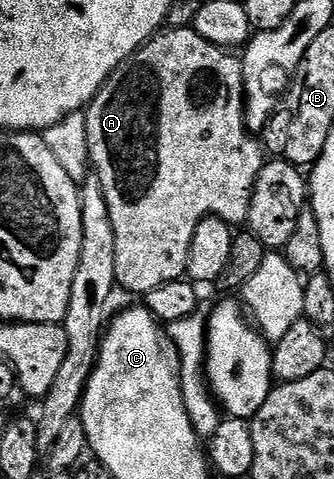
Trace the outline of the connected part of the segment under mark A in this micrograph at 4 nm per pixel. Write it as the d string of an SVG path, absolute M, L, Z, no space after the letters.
M164 27L162 30L156 32L151 39L145 41L143 45L141 45L141 47L103 83L101 90L91 99L91 103L87 105L85 111L87 113L87 125L89 126L89 154L91 155L93 175L101 182L101 190L105 194L105 202L109 205L109 219L113 221L113 239L117 242L117 270L115 271L115 282L122 291L124 288L125 291L136 292L139 298L143 298L146 297L149 290L157 290L157 286L165 286L165 282L184 279L187 275L186 259L189 258L190 242L193 240L194 231L198 224L207 216L216 216L232 226L238 226L238 224L240 224L239 226L246 225L247 215L249 214L249 202L253 194L253 186L257 182L257 174L263 169L265 163L265 149L262 143L260 143L252 133L247 131L247 123L243 117L243 61L234 51L222 48L213 42L209 42L205 38L201 38L201 34L197 34L194 27Z

